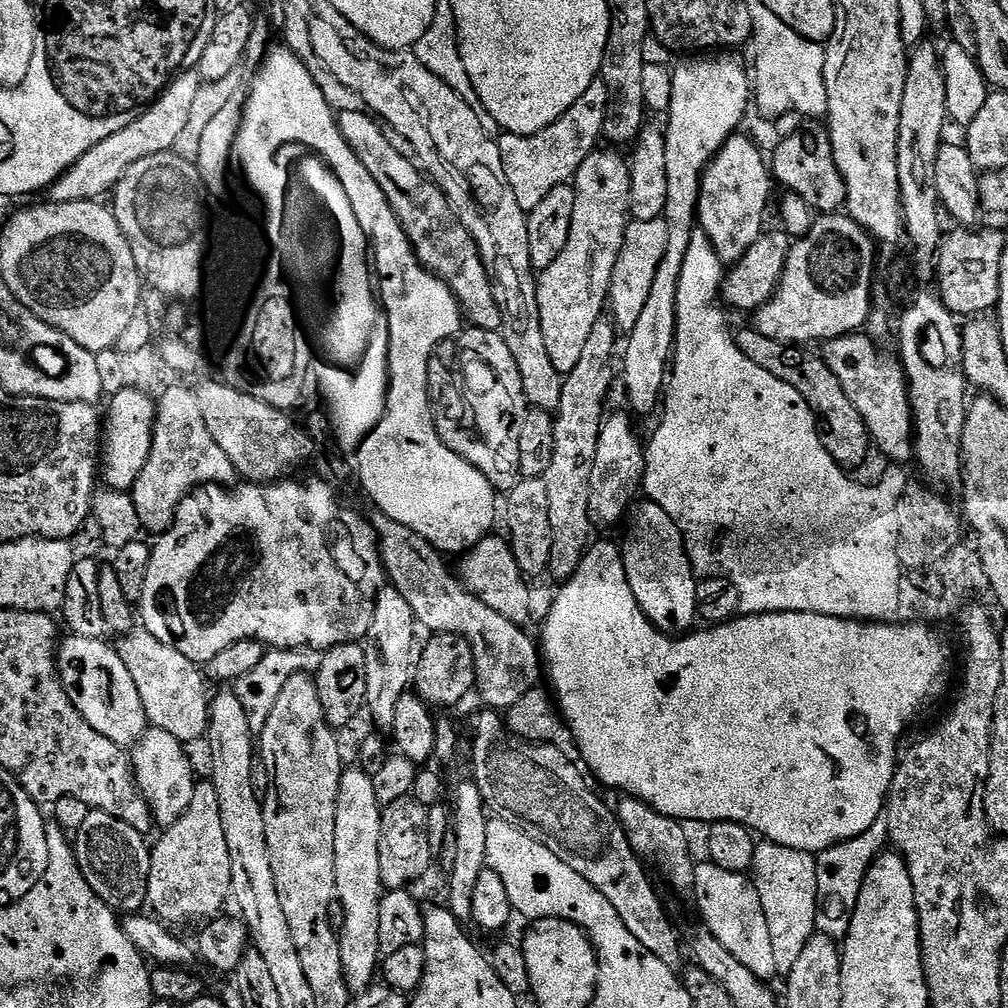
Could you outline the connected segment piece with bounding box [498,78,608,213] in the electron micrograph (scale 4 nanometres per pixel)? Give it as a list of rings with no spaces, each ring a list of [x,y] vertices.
[[[598,78],[590,82],[590,90],[586,90],[586,94],[582,94],[558,122],[546,126],[546,130],[538,130],[538,134],[529,136],[504,132],[499,137],[502,170],[506,170],[506,182],[510,182],[518,197],[518,206],[522,206],[524,212],[532,212],[556,186],[569,183],[582,162],[586,162],[591,152],[597,151],[599,144],[596,143],[601,143],[604,135],[607,113],[608,91],[604,81]]]

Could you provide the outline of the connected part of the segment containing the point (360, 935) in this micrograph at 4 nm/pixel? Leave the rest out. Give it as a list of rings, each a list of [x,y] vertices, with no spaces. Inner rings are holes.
[[[359,766],[345,771],[340,777],[338,798],[336,799],[336,817],[334,818],[334,870],[336,871],[336,899],[339,900],[344,919],[339,921],[338,935],[340,938],[340,953],[342,954],[342,974],[346,980],[349,993],[359,994],[371,988],[378,976],[382,964],[380,947],[378,946],[378,910],[380,897],[386,889],[380,880],[378,866],[378,846],[382,830],[382,806],[374,794],[374,782]]]

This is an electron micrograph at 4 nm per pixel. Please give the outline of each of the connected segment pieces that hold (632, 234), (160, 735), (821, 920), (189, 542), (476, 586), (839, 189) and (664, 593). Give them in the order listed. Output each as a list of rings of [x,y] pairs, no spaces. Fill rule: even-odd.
[[[663,219],[650,222],[632,220],[630,231],[624,236],[624,251],[614,266],[614,278],[610,282],[608,291],[610,316],[621,333],[627,334],[632,331],[634,322],[638,322],[638,316],[646,306],[654,282],[656,266],[662,262],[665,231],[666,225]]]
[[[149,727],[148,731],[130,752],[130,767],[134,773],[137,789],[144,797],[144,803],[152,814],[153,821],[161,829],[168,828],[190,806],[190,798],[198,783],[197,777],[192,777],[192,764],[188,761],[185,745],[174,734],[166,734],[166,730]]]
[[[881,813],[879,818],[858,838],[847,840],[845,843],[837,845],[835,849],[828,849],[817,855],[816,869],[818,870],[818,902],[815,910],[815,928],[819,935],[830,937],[835,940],[842,940],[849,932],[850,922],[853,920],[854,907],[857,906],[858,895],[861,894],[862,882],[869,872],[869,868],[881,852],[885,851],[889,834],[889,818],[887,813]]]
[[[247,482],[237,486],[230,494],[219,485],[193,489],[178,506],[171,529],[152,548],[146,590],[138,602],[143,631],[158,638],[162,646],[186,654],[198,666],[209,664],[214,654],[222,654],[243,640],[256,640],[272,650],[322,653],[343,644],[360,644],[374,622],[376,599],[386,584],[380,546],[376,536],[370,536],[371,523],[364,528],[364,576],[354,576],[360,586],[344,586],[340,584],[344,576],[338,576],[332,564],[316,566],[318,534],[306,524],[301,507],[295,504],[295,490],[286,487],[281,492],[273,484],[260,490],[260,484]]]
[[[489,534],[484,539],[479,540],[473,548],[468,549],[464,560],[458,567],[458,575],[490,610],[498,610],[502,618],[510,618],[510,622],[524,626],[532,616],[532,592],[528,589],[529,581],[524,572],[518,566],[518,562],[512,553],[511,543],[503,535]],[[528,583],[528,584],[527,584]]]
[[[827,127],[799,128],[777,144],[776,153],[770,156],[770,171],[775,183],[779,187],[781,184],[785,193],[804,198],[809,206],[820,214],[836,214],[847,205],[846,182],[834,162],[834,150]]]
[[[640,498],[628,510],[626,525],[628,533],[622,543],[624,569],[630,582],[630,590],[634,590],[634,598],[646,614],[646,618],[665,636],[673,638],[693,631],[697,623],[696,585],[698,577],[692,569],[690,558],[686,554],[686,546],[678,526],[674,526],[674,518],[662,510],[652,500]]]

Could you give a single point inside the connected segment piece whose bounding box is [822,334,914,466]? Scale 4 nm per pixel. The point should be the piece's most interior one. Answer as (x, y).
(877, 384)

